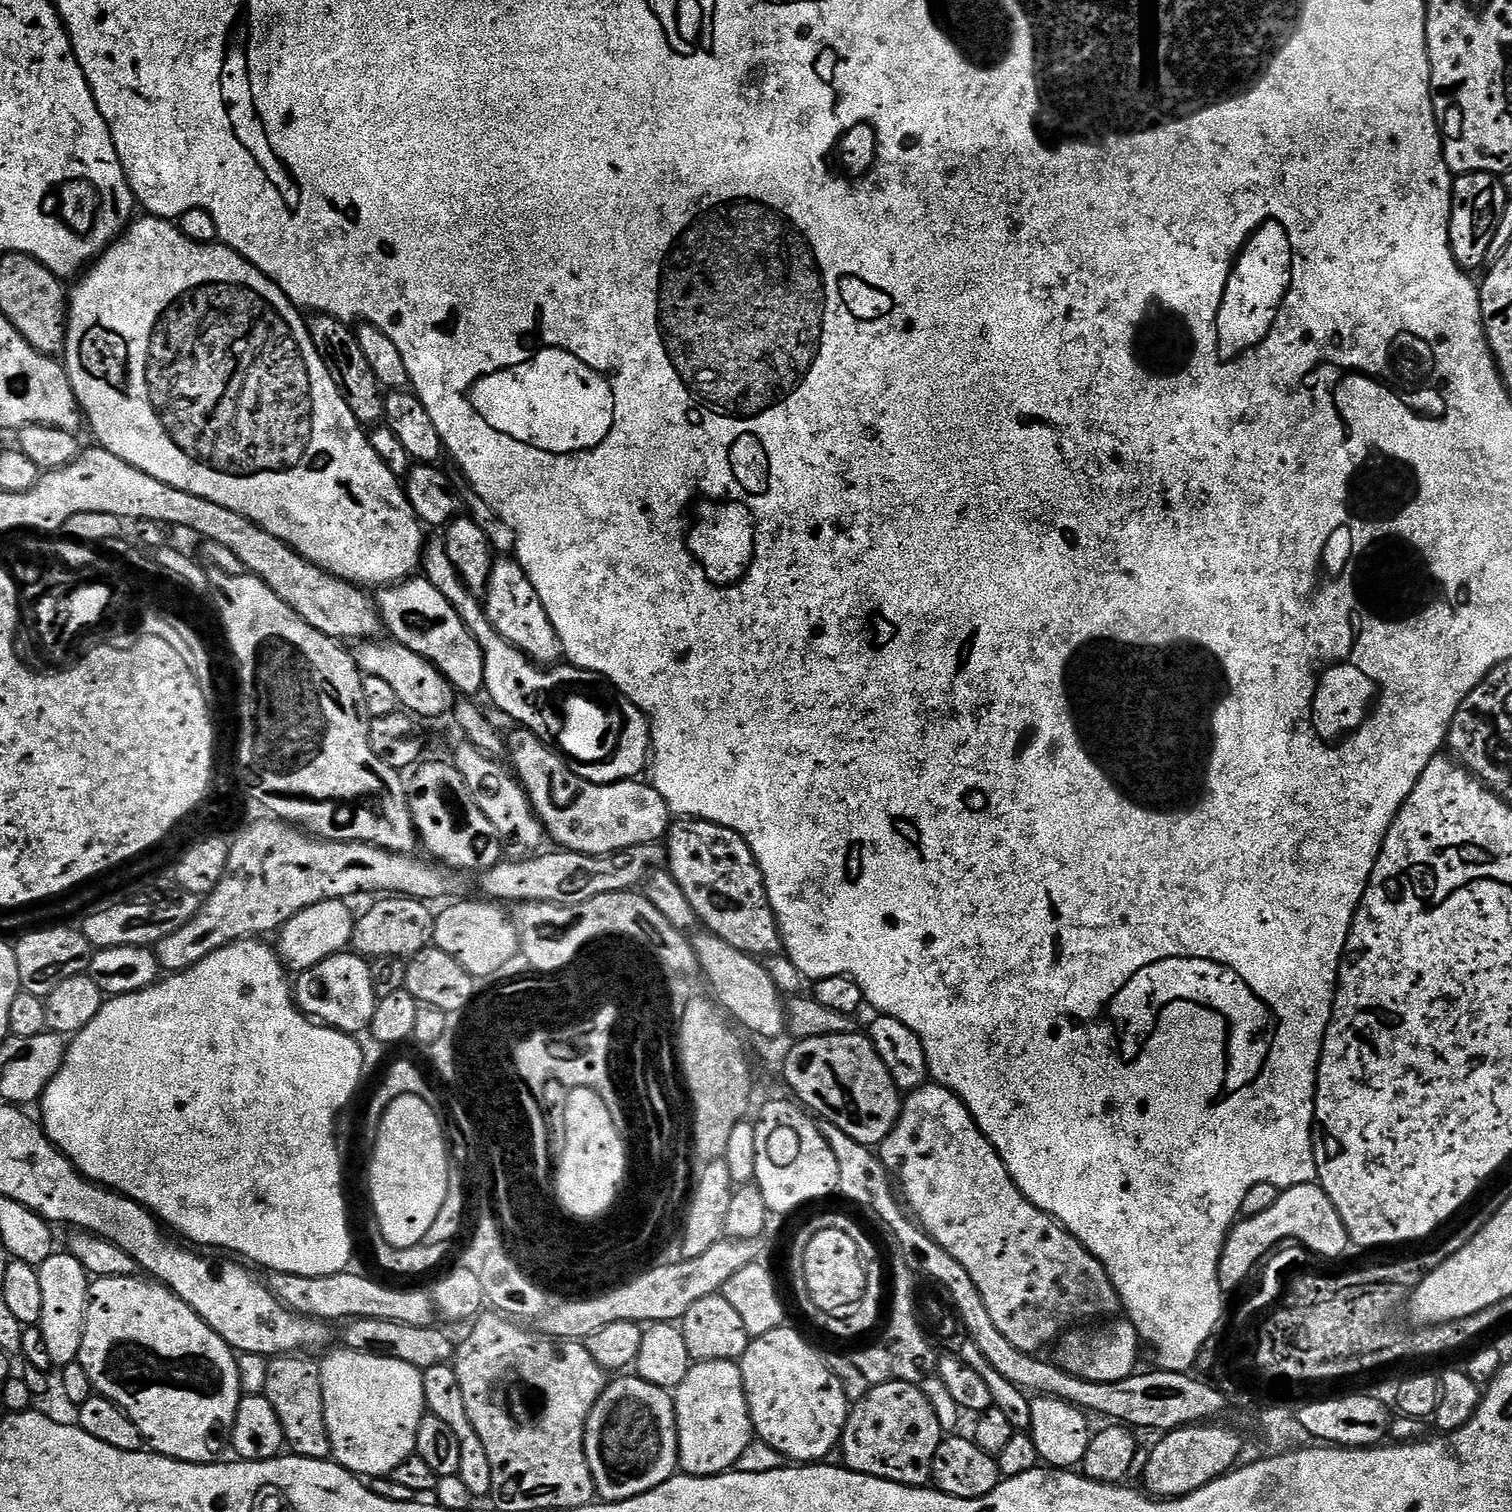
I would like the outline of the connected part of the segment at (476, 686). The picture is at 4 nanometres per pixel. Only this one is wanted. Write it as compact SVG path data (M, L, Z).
M409 578L399 584L390 584L379 589L374 603L380 613L385 629L397 644L414 650L426 658L442 673L457 693L472 698L484 687L484 655L482 646L470 634L466 622L458 618L458 610L446 602L446 597L429 580Z

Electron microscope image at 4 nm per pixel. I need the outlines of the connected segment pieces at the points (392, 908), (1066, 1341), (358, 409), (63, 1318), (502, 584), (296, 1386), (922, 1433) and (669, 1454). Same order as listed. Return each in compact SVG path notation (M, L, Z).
M389 895L380 898L364 913L359 913L352 926L351 951L358 956L375 958L378 956L403 956L405 958L418 954L418 950L429 947L433 943L436 922L434 912L423 900L415 900L409 896Z
M1124 1318L1105 1324L1108 1324L1105 1328L1076 1326L1065 1331L1055 1345L1055 1363L1072 1376L1086 1378L1090 1382L1118 1382L1133 1375L1137 1371L1136 1359L1140 1356L1140 1348L1142 1349L1142 1341L1136 1333L1136 1327Z
M318 312L307 317L308 333L322 358L326 362L326 370L330 370L330 378L344 393L346 406L365 426L376 426L384 420L384 398L378 378L374 378L374 370L370 370L370 362L366 362L366 354L362 354L362 346L358 346L355 331L345 321Z
M67 1250L53 1251L46 1262L38 1266L38 1271L42 1282L42 1318L38 1325L42 1338L46 1341L53 1365L75 1364L80 1359L84 1319L88 1309L88 1271Z
M493 559L483 605L488 620L498 630L498 634L502 634L502 638L506 638L506 642L514 645L519 652L525 652L529 660L534 660L541 666L552 666L561 659L558 634L546 614L546 606L542 606L542 598L538 598L538 590L534 590L519 560Z
M285 1354L269 1359L266 1370L266 1386L262 1395L274 1406L274 1414L278 1414L278 1422L282 1422L282 1434L287 1451L293 1456L310 1458L311 1460L327 1460L332 1455L330 1438L326 1430L326 1410L322 1402L322 1374L320 1365L308 1354Z
M886 1382L871 1385L868 1393L851 1405L838 1448L844 1451L843 1467L851 1472L919 1488L932 1479L934 1450L938 1450L941 1439L938 1414L934 1414L923 1387L910 1382Z
M635 1374L617 1375L604 1387L604 1393L590 1410L590 1418L586 1418L584 1449L590 1474L594 1478L596 1494L601 1501L617 1504L662 1486L662 1482L677 1475L680 1463L676 1401L673 1393L669 1389L654 1386Z

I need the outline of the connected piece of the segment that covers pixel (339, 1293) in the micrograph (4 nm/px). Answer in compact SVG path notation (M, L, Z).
M345 1270L329 1276L303 1276L289 1272L272 1272L266 1283L280 1303L291 1312L307 1316L314 1320L347 1322L360 1317L378 1318L398 1322L406 1326L433 1327L438 1313L432 1300L431 1291L420 1288L387 1288L368 1276L359 1276L353 1270Z

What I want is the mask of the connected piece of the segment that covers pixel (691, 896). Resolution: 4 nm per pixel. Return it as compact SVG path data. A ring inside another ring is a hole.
M677 819L666 837L666 868L682 886L699 923L713 936L757 958L781 951L780 929L768 901L762 870L737 832L709 820Z

